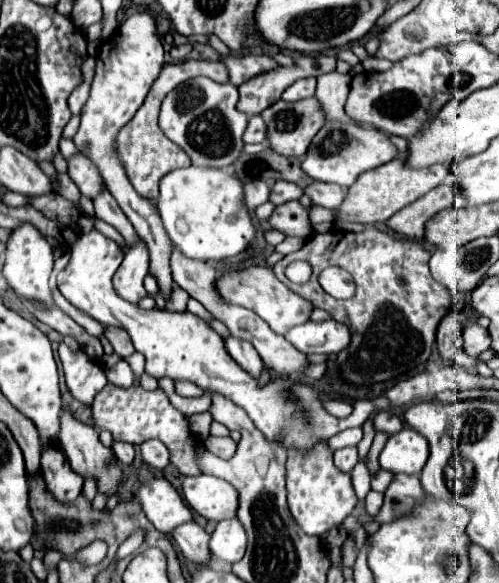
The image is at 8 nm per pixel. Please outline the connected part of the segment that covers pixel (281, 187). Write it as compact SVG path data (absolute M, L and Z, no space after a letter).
M276 181L274 187L272 187L272 203L274 205L282 205L286 201L292 201L292 199L300 199L304 195L304 189L298 187L296 183L290 183L290 181Z

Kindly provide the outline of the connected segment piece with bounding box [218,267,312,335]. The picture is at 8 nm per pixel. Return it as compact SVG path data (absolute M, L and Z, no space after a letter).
M248 267L248 269L228 269L222 279L218 279L220 295L228 299L230 303L236 303L240 307L246 307L254 311L258 317L262 317L270 329L278 335L284 335L294 325L300 325L308 321L308 315L312 311L310 303L304 303L296 293L292 293L284 283L280 283L270 267Z

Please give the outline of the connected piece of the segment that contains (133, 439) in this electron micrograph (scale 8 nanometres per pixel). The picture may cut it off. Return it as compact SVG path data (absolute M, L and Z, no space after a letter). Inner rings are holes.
M108 383L100 395L96 395L92 403L92 419L96 429L108 429L114 441L126 441L132 445L140 445L148 439L160 439L170 451L170 463L182 475L200 475L198 451L200 439L192 433L188 419L172 407L168 395L158 387L156 391L146 391L140 385L132 385L128 389L116 387Z

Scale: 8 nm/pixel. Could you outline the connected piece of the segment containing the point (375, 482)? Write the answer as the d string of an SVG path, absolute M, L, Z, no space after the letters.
M380 469L378 473L371 478L371 490L384 493L394 475L388 471Z

